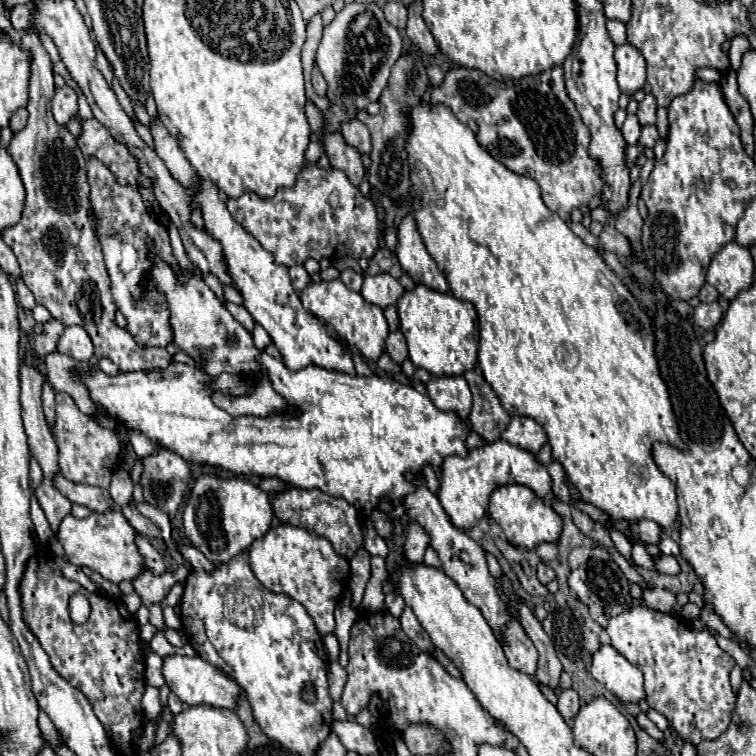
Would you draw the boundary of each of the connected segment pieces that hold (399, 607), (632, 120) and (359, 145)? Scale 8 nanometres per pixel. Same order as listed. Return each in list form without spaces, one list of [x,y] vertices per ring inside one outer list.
[[[388,593],[386,595],[386,611],[394,617],[398,617],[402,611],[404,611],[404,599],[400,599],[398,595],[392,595]]]
[[[628,115],[624,125],[622,125],[622,135],[624,135],[626,143],[636,143],[638,137],[640,137],[640,129],[642,129],[642,125],[640,125],[638,117],[636,115]]]
[[[358,119],[344,121],[344,123],[340,125],[340,133],[342,133],[344,141],[346,141],[350,147],[356,147],[360,153],[370,153],[370,151],[372,151],[368,127],[366,127],[364,123],[360,123]]]

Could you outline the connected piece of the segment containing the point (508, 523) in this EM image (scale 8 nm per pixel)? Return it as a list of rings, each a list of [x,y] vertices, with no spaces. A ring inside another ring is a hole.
[[[502,485],[490,495],[488,515],[500,525],[506,539],[522,549],[534,549],[538,543],[556,543],[562,531],[562,521],[552,507],[548,507],[534,491],[524,485]]]

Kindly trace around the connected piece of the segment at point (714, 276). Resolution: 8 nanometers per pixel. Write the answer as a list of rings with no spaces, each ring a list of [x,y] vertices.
[[[730,241],[714,257],[706,273],[706,283],[714,285],[720,297],[732,301],[738,291],[754,283],[754,263],[748,247]]]

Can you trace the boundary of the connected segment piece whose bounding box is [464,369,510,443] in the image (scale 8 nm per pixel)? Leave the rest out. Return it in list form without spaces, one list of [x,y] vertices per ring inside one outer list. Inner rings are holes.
[[[476,369],[466,371],[464,379],[468,381],[472,399],[474,399],[472,411],[468,415],[472,431],[490,443],[500,439],[502,431],[510,423],[510,415],[502,409],[500,399],[496,397],[492,387],[486,383],[486,379]]]

